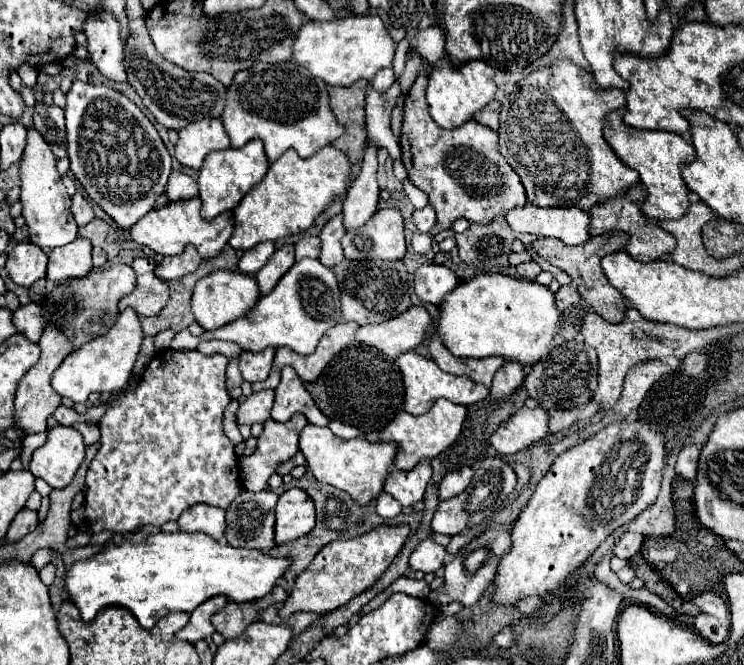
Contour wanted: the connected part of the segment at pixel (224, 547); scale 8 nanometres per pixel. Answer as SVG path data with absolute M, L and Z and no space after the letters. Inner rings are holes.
M156 533L144 539L140 535L132 535L126 537L122 545L112 545L110 549L100 551L92 559L74 563L72 569L66 573L66 589L70 593L70 599L80 609L84 621L92 621L96 613L108 605L122 605L140 621L144 629L152 629L152 625L156 625L156 621L166 617L168 613L192 613L198 605L218 595L224 595L228 601L238 605L258 601L276 587L276 583L284 577L290 565L290 557L272 557L258 549L236 549L228 543L206 537L206 533Z

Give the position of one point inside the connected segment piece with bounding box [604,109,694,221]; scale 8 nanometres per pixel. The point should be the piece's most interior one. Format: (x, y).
(658, 156)

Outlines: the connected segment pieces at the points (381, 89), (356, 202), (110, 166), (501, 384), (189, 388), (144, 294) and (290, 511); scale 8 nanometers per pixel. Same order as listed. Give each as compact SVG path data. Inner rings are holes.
M386 67L386 69L380 69L376 73L376 77L370 81L372 89L376 89L378 93L386 93L390 89L390 85L394 83L394 73L392 73L392 67Z
M368 145L364 151L364 161L362 169L352 183L352 187L346 193L344 205L342 205L342 221L344 229L360 229L366 221L372 219L372 215L378 211L378 181L376 181L376 171L378 171L378 159L376 159L376 147Z
M74 81L74 87L66 95L66 135L70 171L82 183L90 199L98 203L120 227L130 229L164 193L172 171L170 155L154 125L120 91L114 91L108 85ZM134 123L136 129L132 129ZM100 129L106 129L112 135L120 129L130 131L130 141L124 141L124 159L108 159L110 145L102 141ZM130 145L134 145L134 149Z
M506 363L494 377L494 383L492 383L492 389L490 389L490 395L494 401L502 401L506 399L508 395L516 393L518 387L522 387L524 383L524 371L522 371L522 365L518 363Z
M162 351L148 363L138 387L116 399L116 403L104 413L98 421L102 433L100 451L88 469L84 501L86 525L94 535L100 531L126 535L142 525L178 521L184 509L198 503L226 511L244 491L234 443L226 437L222 427L224 409L232 401L226 389L226 367L228 359L224 355L206 357L198 351Z
M144 257L132 261L132 269L136 271L136 289L118 303L120 311L132 307L138 315L154 317L164 309L168 301L168 285L154 275L154 267L154 259Z
M300 491L300 501L292 501L288 507L276 507L276 543L294 541L314 529L316 521L315 506L308 497Z

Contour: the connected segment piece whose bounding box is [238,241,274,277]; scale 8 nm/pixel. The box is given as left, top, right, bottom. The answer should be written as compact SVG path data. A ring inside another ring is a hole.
M272 241L256 245L256 249L250 249L242 255L242 259L238 263L238 271L244 273L244 275L254 277L264 267L264 263L270 259L272 253L274 253L274 243Z

